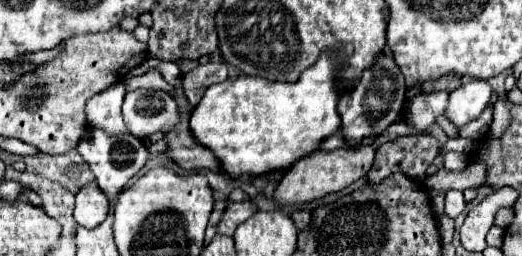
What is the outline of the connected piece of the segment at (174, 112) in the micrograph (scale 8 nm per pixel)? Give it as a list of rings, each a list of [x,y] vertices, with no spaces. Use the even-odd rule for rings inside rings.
[[[136,89],[126,93],[122,115],[128,131],[144,139],[152,133],[168,133],[180,125],[180,107],[164,91],[158,89]]]

